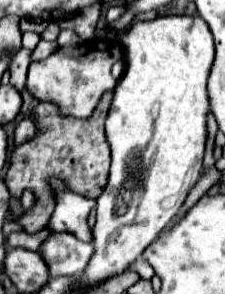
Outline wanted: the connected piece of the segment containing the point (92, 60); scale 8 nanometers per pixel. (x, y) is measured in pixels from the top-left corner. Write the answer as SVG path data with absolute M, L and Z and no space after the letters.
M92 39L80 43L78 47L66 47L66 51L58 49L44 61L30 65L26 89L34 99L58 105L58 111L64 117L90 119L100 97L106 91L114 91L116 79L112 77L110 69L116 61L122 59L122 55L124 55L122 45L108 39Z

